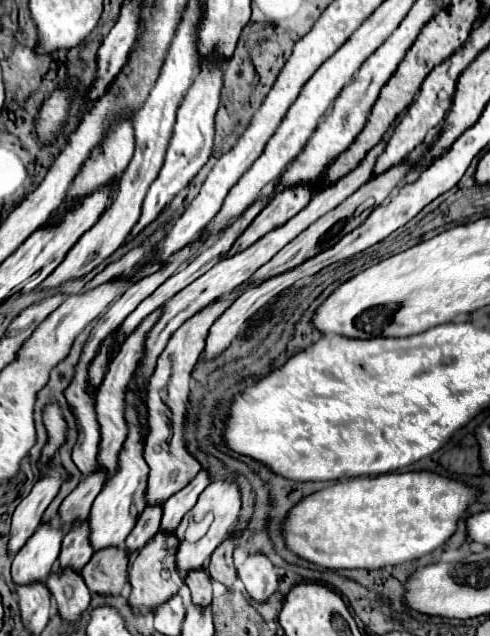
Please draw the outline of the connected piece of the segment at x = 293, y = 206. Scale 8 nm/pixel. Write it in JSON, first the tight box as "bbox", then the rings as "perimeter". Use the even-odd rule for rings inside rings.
{"bbox":[225,183,315,257],"perimeter":[[[309,183],[309,187],[297,187],[297,191],[285,191],[285,195],[277,195],[277,199],[273,199],[273,203],[269,203],[269,207],[265,207],[257,215],[257,219],[245,229],[245,233],[233,243],[233,247],[225,257],[233,257],[235,253],[245,251],[245,247],[253,245],[269,231],[287,223],[311,201],[313,195],[315,195],[315,183]]]}

